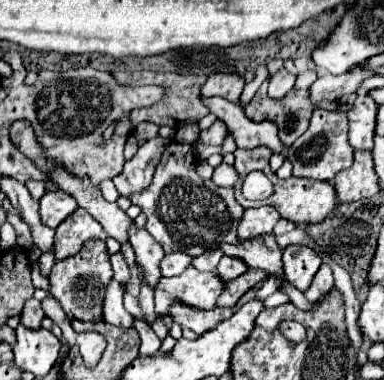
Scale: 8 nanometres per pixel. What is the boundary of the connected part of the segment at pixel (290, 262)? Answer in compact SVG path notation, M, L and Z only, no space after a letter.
M292 244L292 246L284 248L282 262L284 262L286 280L292 286L296 286L300 292L304 292L304 288L308 288L308 284L312 282L312 276L318 272L322 258L310 246Z

